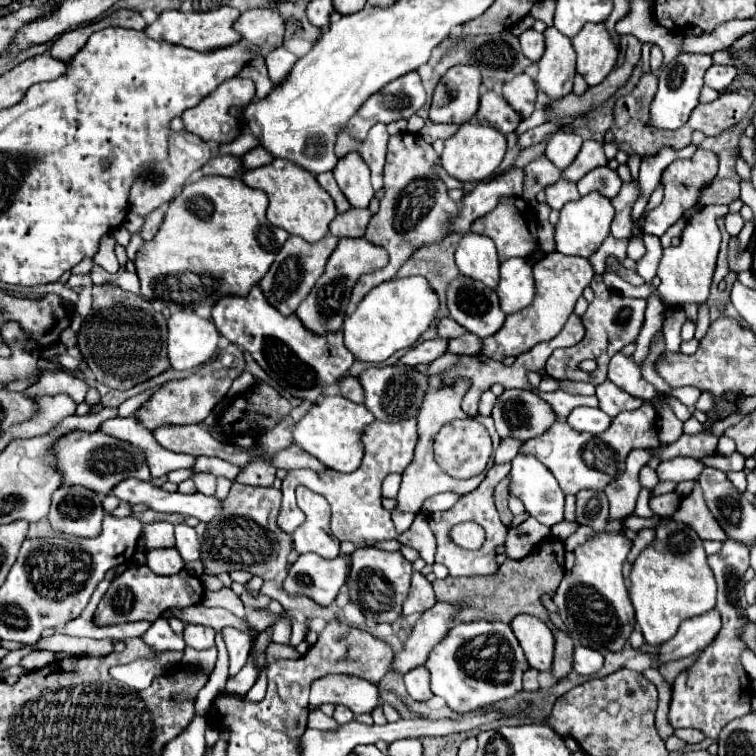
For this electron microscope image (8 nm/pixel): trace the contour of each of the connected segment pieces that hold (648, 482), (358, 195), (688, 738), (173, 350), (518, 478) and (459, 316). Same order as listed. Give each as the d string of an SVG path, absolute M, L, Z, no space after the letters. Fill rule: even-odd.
M648 465L640 469L640 485L646 489L652 489L658 483L658 473L656 469L650 469Z
M350 153L340 159L334 169L334 177L352 207L370 205L374 197L374 189L370 185L370 169L362 163L362 157L358 153Z
M676 729L674 735L680 737L680 739L684 739L686 743L700 743L700 741L704 741L704 739L702 739L704 733L698 731L698 729Z
M176 311L168 319L168 359L172 369L194 369L206 363L218 347L218 331L212 321L200 319L192 311Z
M518 453L512 461L510 491L522 499L526 511L546 527L564 519L564 493L558 481L534 455Z
M458 275L446 289L446 305L450 317L460 323L466 331L486 339L494 335L506 315L500 309L498 295L484 283Z

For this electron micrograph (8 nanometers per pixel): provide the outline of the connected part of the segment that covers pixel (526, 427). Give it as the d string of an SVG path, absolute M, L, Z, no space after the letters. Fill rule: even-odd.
M506 389L498 397L492 417L502 439L514 437L520 441L542 435L554 421L550 405L546 405L534 391Z

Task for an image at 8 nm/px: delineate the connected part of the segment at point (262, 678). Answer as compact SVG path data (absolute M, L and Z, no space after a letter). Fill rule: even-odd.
M265 666L263 668L263 670L260 672L256 680L257 682L245 696L245 699L247 701L259 702L264 698L267 689L267 677L266 677L267 668L268 666Z

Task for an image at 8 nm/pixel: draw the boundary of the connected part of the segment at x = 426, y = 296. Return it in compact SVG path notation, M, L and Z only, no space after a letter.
M424 277L392 279L372 289L356 307L352 315L344 319L344 345L358 359L366 363L382 363L400 349L410 349L416 339L436 319L438 297L430 289Z

